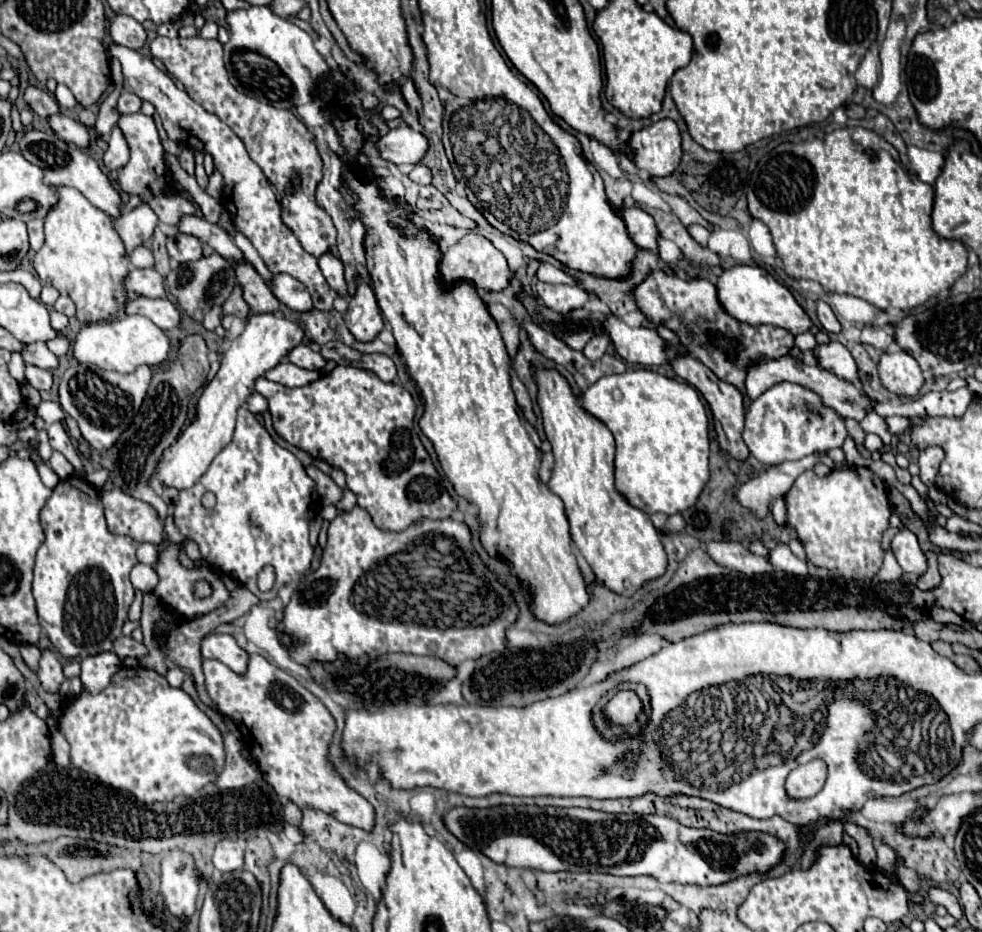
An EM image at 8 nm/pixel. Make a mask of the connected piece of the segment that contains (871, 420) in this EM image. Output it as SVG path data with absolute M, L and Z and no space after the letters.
M872 412L872 414L868 414L868 416L864 418L864 422L860 422L860 426L864 428L864 432L874 432L874 434L878 434L878 436L884 440L884 444L891 443L893 436L890 430L888 430L888 424L886 424L884 416L878 416L876 412Z

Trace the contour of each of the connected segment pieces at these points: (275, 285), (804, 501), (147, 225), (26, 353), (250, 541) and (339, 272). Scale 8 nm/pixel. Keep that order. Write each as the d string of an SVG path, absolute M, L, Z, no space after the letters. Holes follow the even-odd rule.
M276 274L272 280L268 280L268 286L272 288L272 294L288 308L298 312L312 310L312 298L308 294L308 288L290 274Z
M858 466L838 468L826 476L816 476L812 470L806 470L796 478L794 486L784 494L784 502L788 510L786 526L796 530L798 540L802 542L808 554L808 562L830 570L838 578L874 578L878 574L884 562L882 536L890 528L890 516L892 516L888 490L886 484L880 480L880 476L876 476L868 468Z
M142 204L132 212L122 212L122 216L114 222L114 228L120 234L128 256L152 236L156 224L156 214L148 204Z
M34 342L34 344L26 344L22 350L22 358L26 364L34 364L46 370L52 370L58 366L58 358L48 350L48 346L44 342Z
M242 406L238 410L238 422L232 442L222 450L222 454L212 460L208 472L192 488L180 490L174 508L174 524L188 540L198 544L202 558L210 566L236 580L240 586L248 588L260 600L272 600L282 584L300 580L310 568L314 548L308 542L308 524L314 519L320 503L314 480L306 474L300 460L286 448L278 446L266 432L266 428L258 422L258 418ZM206 492L214 492L214 496L218 498L216 508L212 510L206 510L202 506L202 496ZM264 564L272 564L276 570L276 582L270 592L260 592L256 586L256 574Z
M324 252L324 254L318 258L318 266L320 266L326 282L328 282L340 296L346 296L346 282L344 282L342 262L340 262L334 254Z

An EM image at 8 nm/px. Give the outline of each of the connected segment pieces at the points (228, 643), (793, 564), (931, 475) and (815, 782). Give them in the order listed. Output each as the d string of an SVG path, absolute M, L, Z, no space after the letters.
M208 634L202 640L202 656L214 658L226 664L230 670L244 672L244 666L248 664L248 654L236 644L234 636L230 634Z
M778 542L778 544L776 544L776 548L774 548L772 554L770 554L770 560L772 560L774 566L776 566L778 570L782 570L782 572L796 574L796 576L808 574L808 566L806 566L802 560L798 560L784 542Z
M938 446L924 448L920 452L920 460L918 460L920 478L926 486L934 486L934 480L936 480L936 474L938 474L938 468L940 468L942 460L944 460L944 450L940 450Z
M812 760L808 764L802 764L794 768L788 778L786 778L786 792L790 798L802 800L802 798L812 798L816 796L824 780L828 778L828 766L822 760Z

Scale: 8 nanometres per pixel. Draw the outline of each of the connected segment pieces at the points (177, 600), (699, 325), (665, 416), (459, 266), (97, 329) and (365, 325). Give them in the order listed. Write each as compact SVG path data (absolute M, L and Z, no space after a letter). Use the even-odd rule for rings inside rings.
M170 544L170 548L166 548L166 550L160 554L160 564L158 564L158 570L156 570L160 582L158 582L158 586L154 588L154 594L160 598L160 602L162 602L164 606L172 608L174 612L178 612L178 614L184 616L184 618L196 618L196 616L202 616L202 614L212 612L214 608L220 608L220 606L228 600L228 596L230 596L230 592L228 592L226 586L222 584L220 576L218 576L216 572L212 572L210 566L192 568L192 570L184 568L184 566L178 562L178 548L180 548L178 544ZM200 580L208 582L210 588L212 588L212 594L206 596L206 598L196 598L196 596L194 596L194 586L196 586L196 582L200 582Z
M652 272L636 290L634 298L640 310L654 324L672 328L688 352L708 366L720 380L734 384L744 392L744 366L758 356L780 358L794 346L794 336L776 326L750 326L728 316L716 298L716 286L704 278L682 280L672 272Z
M638 368L638 370L626 370L624 374L610 374L610 376L602 376L598 382L594 382L584 394L582 394L582 408L592 414L594 418L602 420L608 430L614 434L616 440L616 490L618 494L622 494L634 508L644 510L646 514L654 514L654 512L664 512L664 514L678 514L684 512L686 508L694 506L694 502L698 500L706 480L708 480L708 416L706 416L706 408L696 392L694 386L686 384L686 382L678 382L672 378L666 378L658 372L646 370L646 368Z
M466 234L462 240L458 240L454 246L450 246L442 254L440 268L438 268L438 280L442 282L444 288L452 288L458 282L470 282L476 290L498 292L510 284L510 268L508 268L504 254L496 250L490 240L478 234Z
M118 316L108 322L86 324L72 342L72 356L80 364L98 364L104 370L132 372L140 364L162 364L168 356L170 344L166 334L144 316Z
M356 274L354 282L356 282L356 294L348 302L344 320L356 340L372 340L384 328L384 320L372 290L372 280L370 276Z

